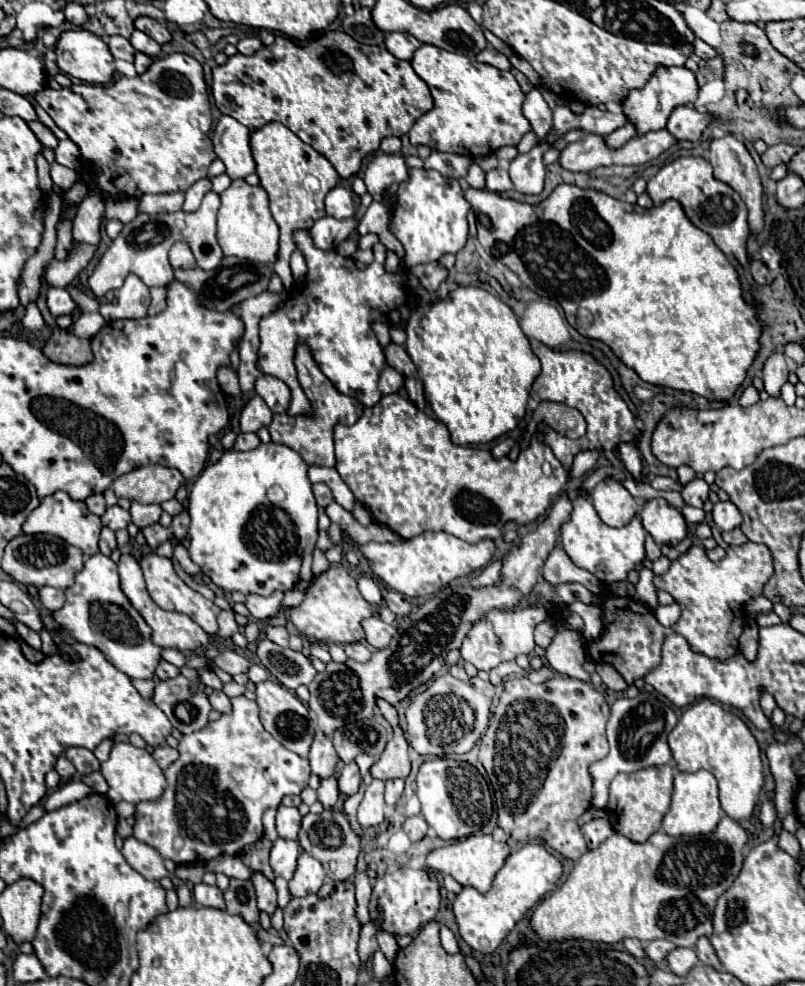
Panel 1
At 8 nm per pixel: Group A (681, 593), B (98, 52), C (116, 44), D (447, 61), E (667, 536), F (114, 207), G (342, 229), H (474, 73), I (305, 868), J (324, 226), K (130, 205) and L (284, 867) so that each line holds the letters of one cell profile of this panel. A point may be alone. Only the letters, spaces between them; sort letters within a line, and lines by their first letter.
A
B
C
D H
E
F K
G J
I
L

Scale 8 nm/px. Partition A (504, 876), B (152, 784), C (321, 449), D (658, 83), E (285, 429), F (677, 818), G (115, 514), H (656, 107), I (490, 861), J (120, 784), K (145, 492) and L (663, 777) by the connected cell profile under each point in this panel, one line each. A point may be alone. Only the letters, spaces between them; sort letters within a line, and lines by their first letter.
A
B J
C E
D H
F
G
I
K
L

